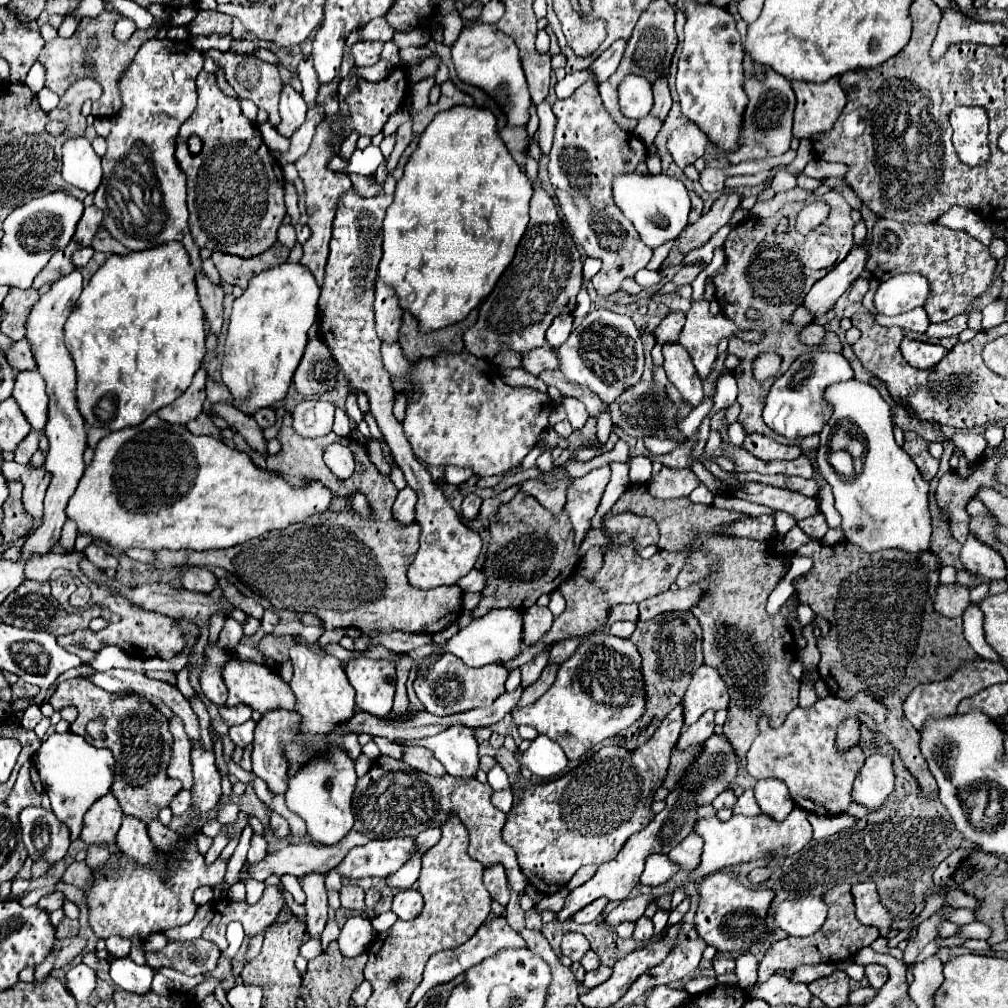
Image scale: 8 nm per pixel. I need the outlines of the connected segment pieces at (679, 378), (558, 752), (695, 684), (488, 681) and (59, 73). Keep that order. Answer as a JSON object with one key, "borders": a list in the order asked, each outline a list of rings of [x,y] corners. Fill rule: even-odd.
{"borders":[[[[664,344],[664,370],[668,374],[668,380],[680,390],[684,400],[688,400],[692,406],[698,406],[704,398],[702,380],[696,374],[696,368],[692,364],[692,356],[688,350],[682,348],[682,344]]],[[[538,736],[536,740],[532,740],[532,744],[526,752],[516,750],[514,756],[522,766],[526,766],[532,774],[536,774],[540,778],[554,778],[568,764],[564,750],[548,736]]],[[[700,666],[694,672],[694,678],[686,690],[684,696],[684,718],[686,718],[686,726],[690,726],[692,722],[696,722],[706,710],[720,710],[720,708],[728,708],[728,686],[722,680],[722,676],[718,674],[716,668],[710,666]]],[[[440,654],[438,658],[432,660],[424,676],[416,674],[414,692],[428,712],[436,716],[448,716],[448,714],[466,712],[472,708],[490,706],[506,690],[504,688],[506,680],[508,680],[508,670],[504,664],[494,662],[480,668],[470,668],[454,654]]],[[[104,12],[98,18],[84,18],[78,30],[74,32],[74,36],[56,38],[54,42],[48,42],[44,46],[44,52],[40,52],[40,62],[48,70],[46,86],[54,90],[58,96],[64,96],[66,88],[70,88],[70,84],[80,78],[94,78],[104,88],[100,100],[92,104],[92,116],[100,116],[100,118],[110,118],[120,112],[122,102],[116,88],[116,78],[120,78],[120,72],[124,72],[124,68],[128,66],[128,60],[132,60],[132,56],[136,54],[136,48],[140,48],[144,40],[148,40],[152,34],[156,36],[159,31],[157,26],[150,30],[136,30],[126,42],[118,42],[112,36],[112,30],[120,18],[122,14],[118,12]],[[106,36],[108,36],[108,44],[106,44]],[[106,52],[108,52],[108,58],[106,58]]]]}

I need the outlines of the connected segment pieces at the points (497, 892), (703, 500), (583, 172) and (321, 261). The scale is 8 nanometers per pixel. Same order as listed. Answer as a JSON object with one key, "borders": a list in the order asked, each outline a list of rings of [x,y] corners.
{"borders":[[[[492,864],[488,868],[484,868],[484,886],[490,892],[490,896],[494,900],[498,900],[502,906],[508,904],[508,886],[506,886],[506,872],[504,866],[500,864]]],[[[700,484],[698,488],[692,491],[689,498],[694,503],[710,506],[712,505],[712,498],[714,498],[714,494],[712,494],[712,492],[710,492],[704,484]]],[[[582,84],[570,98],[558,100],[552,110],[558,118],[558,126],[550,150],[550,182],[574,242],[580,244],[588,256],[602,260],[602,268],[592,278],[592,284],[598,294],[606,296],[616,292],[626,276],[634,276],[652,258],[652,248],[640,240],[634,224],[616,208],[612,198],[614,178],[634,172],[638,164],[646,164],[648,148],[604,112],[598,88],[592,84]]],[[[324,118],[316,126],[316,134],[312,138],[308,152],[296,160],[296,168],[300,172],[304,186],[306,186],[306,212],[310,216],[308,226],[312,230],[310,240],[304,244],[304,256],[300,262],[310,268],[310,272],[316,276],[318,284],[322,284],[322,278],[324,278],[324,266],[326,266],[326,258],[328,258],[328,242],[332,236],[332,220],[336,216],[338,202],[340,202],[342,194],[346,194],[352,188],[350,178],[342,178],[342,172],[334,172],[328,168],[328,162],[334,158],[334,150],[330,144],[332,136],[334,136],[332,118]]]]}

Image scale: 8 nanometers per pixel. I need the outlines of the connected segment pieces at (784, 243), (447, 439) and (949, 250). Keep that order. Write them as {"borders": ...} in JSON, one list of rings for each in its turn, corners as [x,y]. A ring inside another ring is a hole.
{"borders":[[[[832,190],[830,194],[824,194],[822,200],[830,204],[830,216],[824,224],[820,224],[816,230],[810,234],[802,236],[794,230],[794,222],[798,212],[807,205],[807,201],[792,202],[786,204],[775,217],[770,218],[752,218],[748,216],[742,224],[738,224],[726,238],[722,250],[726,256],[724,270],[714,276],[714,286],[716,286],[716,300],[720,304],[720,310],[728,320],[732,320],[736,326],[744,328],[746,326],[746,310],[756,308],[762,314],[762,320],[768,324],[764,326],[766,332],[760,342],[744,342],[738,336],[730,338],[728,354],[734,354],[740,358],[740,364],[734,370],[734,378],[738,382],[738,402],[742,404],[742,412],[738,416],[738,422],[744,424],[746,432],[762,432],[778,442],[786,444],[796,444],[804,452],[819,448],[820,438],[818,434],[806,436],[806,438],[794,438],[786,440],[780,434],[774,434],[762,420],[762,410],[766,396],[772,386],[772,378],[766,382],[756,382],[752,376],[752,362],[758,354],[762,352],[776,352],[782,356],[782,368],[778,374],[786,372],[790,368],[790,358],[796,360],[800,354],[806,352],[806,346],[800,340],[800,332],[804,328],[798,328],[790,322],[790,316],[796,312],[796,308],[804,302],[808,290],[822,278],[830,268],[834,266],[830,254],[848,254],[850,248],[854,246],[852,238],[852,228],[854,220],[850,218],[850,206],[838,194]],[[786,217],[790,220],[790,226],[786,232],[778,232],[776,226],[781,218]],[[794,340],[794,350],[790,348]]],[[[382,344],[382,360],[386,370],[396,378],[410,378],[412,380],[412,394],[406,404],[406,418],[404,418],[404,434],[414,450],[414,456],[430,466],[458,466],[458,468],[472,468],[476,476],[492,476],[518,466],[524,456],[534,448],[538,442],[540,432],[548,426],[550,416],[550,396],[546,392],[534,388],[512,388],[502,382],[496,368],[472,356],[470,352],[462,350],[458,354],[440,352],[434,358],[420,358],[408,360],[400,344]]],[[[880,218],[872,228],[870,260],[866,270],[876,280],[888,280],[902,272],[918,272],[930,282],[930,298],[924,308],[930,322],[944,322],[956,314],[968,316],[968,326],[980,332],[982,312],[976,300],[990,290],[996,272],[996,258],[990,254],[988,246],[966,234],[964,230],[952,230],[936,222],[930,224],[908,224]]]]}

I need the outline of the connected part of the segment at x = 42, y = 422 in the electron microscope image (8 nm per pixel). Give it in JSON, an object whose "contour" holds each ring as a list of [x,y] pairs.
{"contour":[[[18,372],[12,396],[16,398],[20,410],[24,412],[32,428],[42,430],[48,422],[48,394],[40,372]]]}

